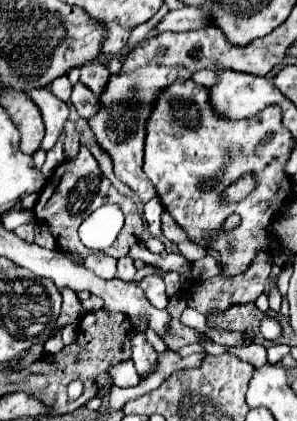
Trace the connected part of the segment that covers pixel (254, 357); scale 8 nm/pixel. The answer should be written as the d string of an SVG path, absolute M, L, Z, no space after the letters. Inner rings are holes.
M250 343L250 345L240 345L240 347L232 347L230 349L232 355L236 357L242 357L244 361L250 361L250 365L254 367L262 367L268 363L268 357L266 357L266 347L262 345L256 345L256 343Z

